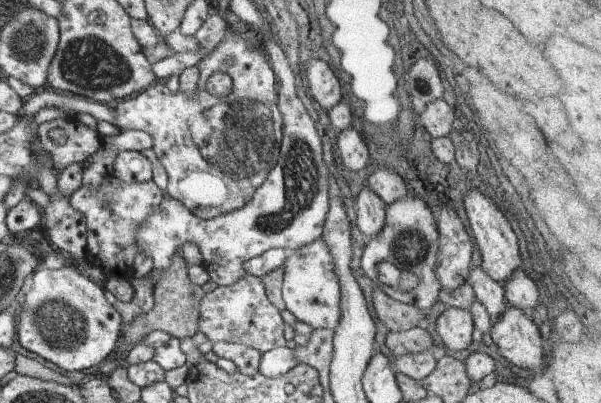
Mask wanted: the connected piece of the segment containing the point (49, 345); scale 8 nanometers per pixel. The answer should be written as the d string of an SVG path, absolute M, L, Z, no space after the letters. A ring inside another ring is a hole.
M73 264L61 269L38 266L23 297L22 312L16 324L20 343L56 364L62 372L92 371L94 366L100 366L114 350L123 331L122 317L106 300L104 289Z

